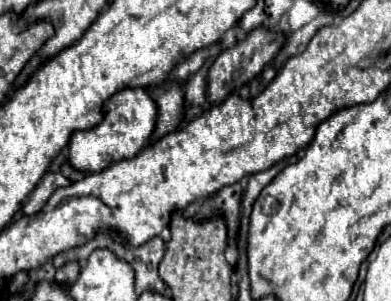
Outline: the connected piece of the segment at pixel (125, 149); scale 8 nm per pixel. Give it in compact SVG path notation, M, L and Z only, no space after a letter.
M123 88L105 104L105 118L89 130L77 130L69 142L69 164L85 172L101 172L117 160L137 156L151 140L157 124L157 104L145 88Z

